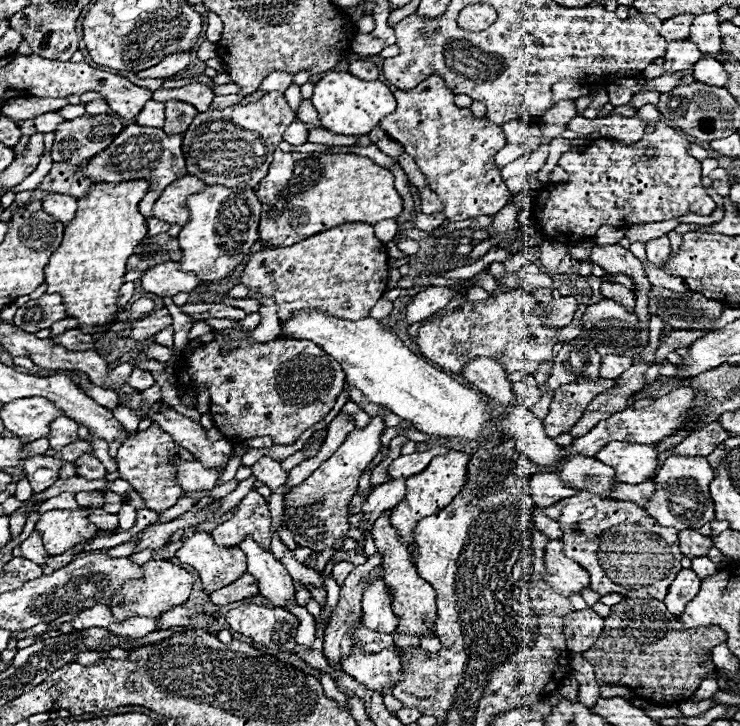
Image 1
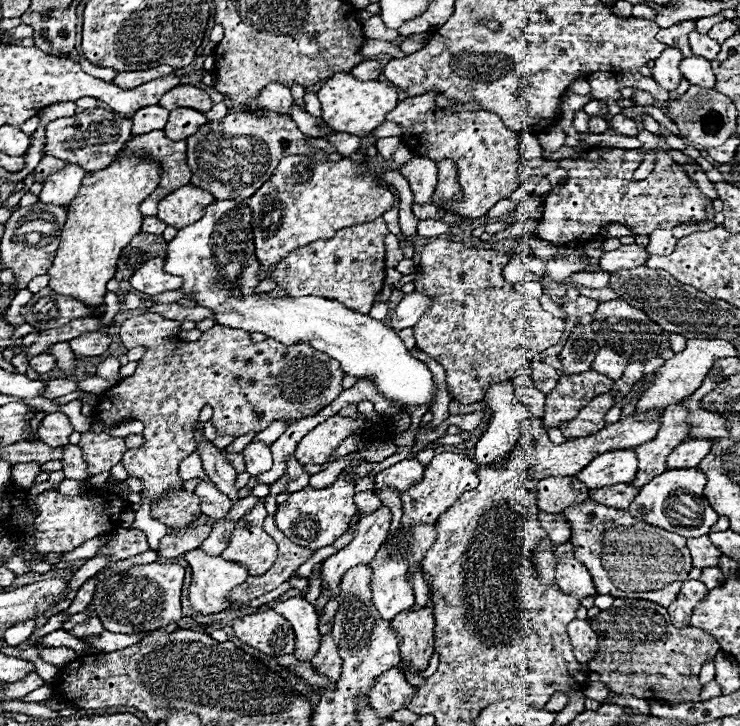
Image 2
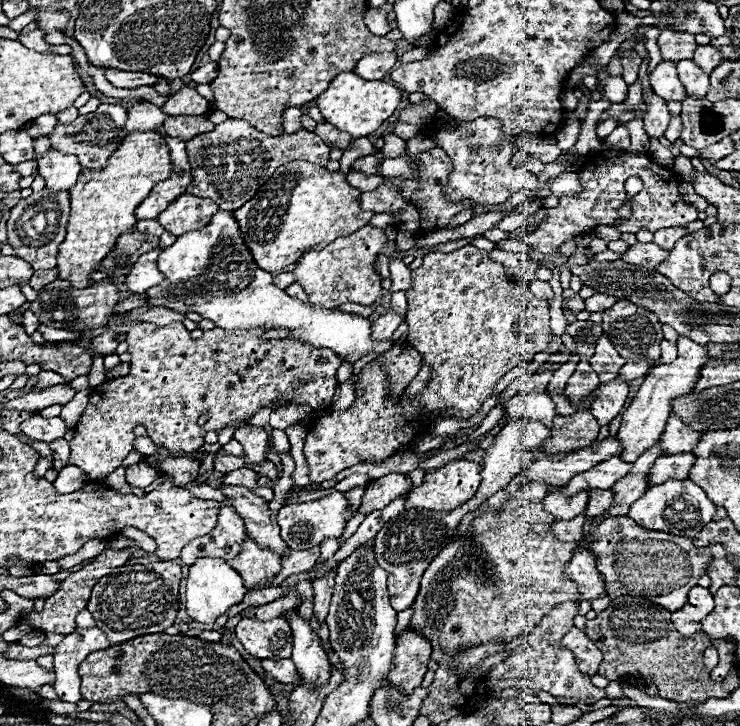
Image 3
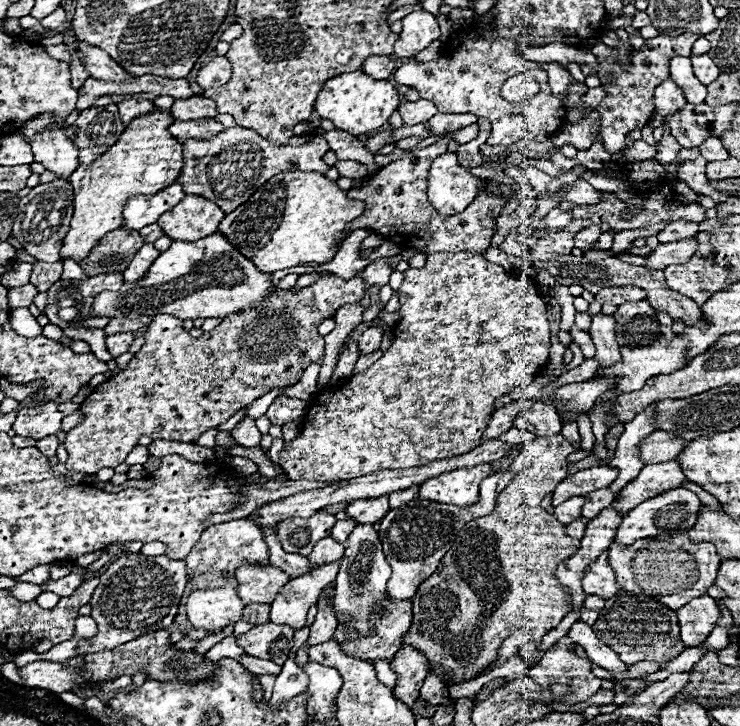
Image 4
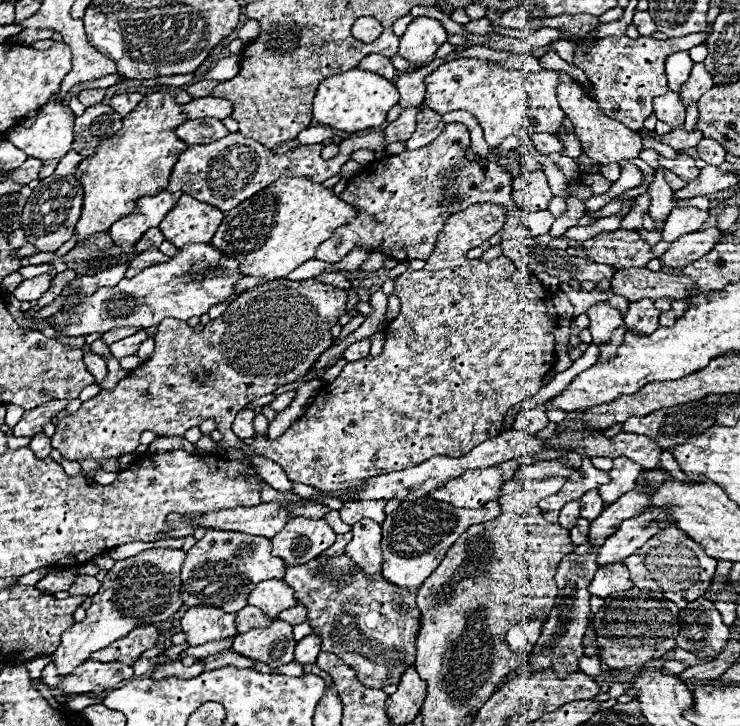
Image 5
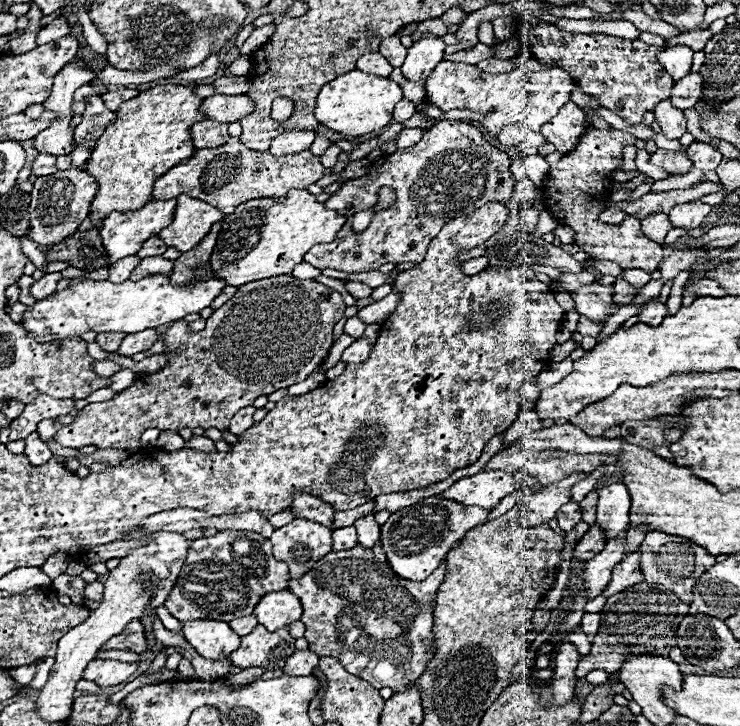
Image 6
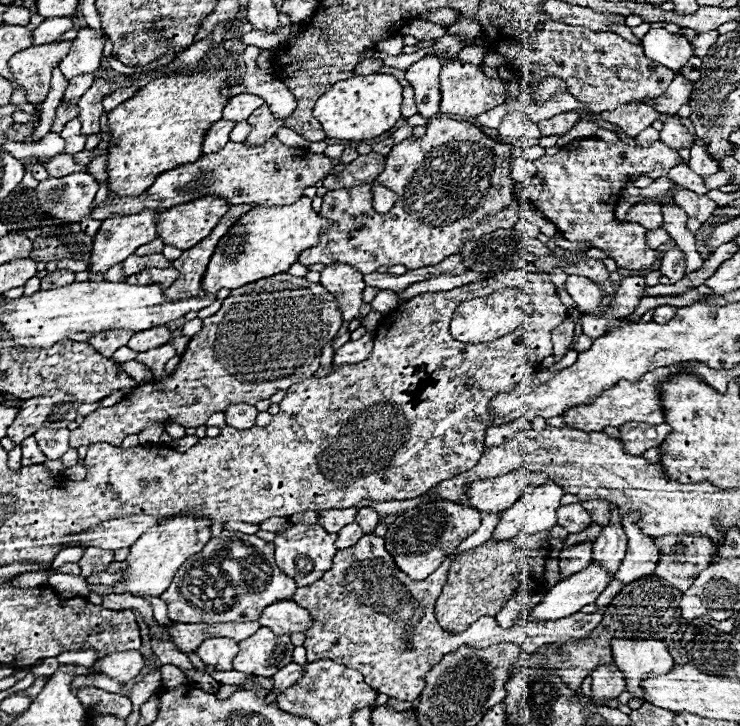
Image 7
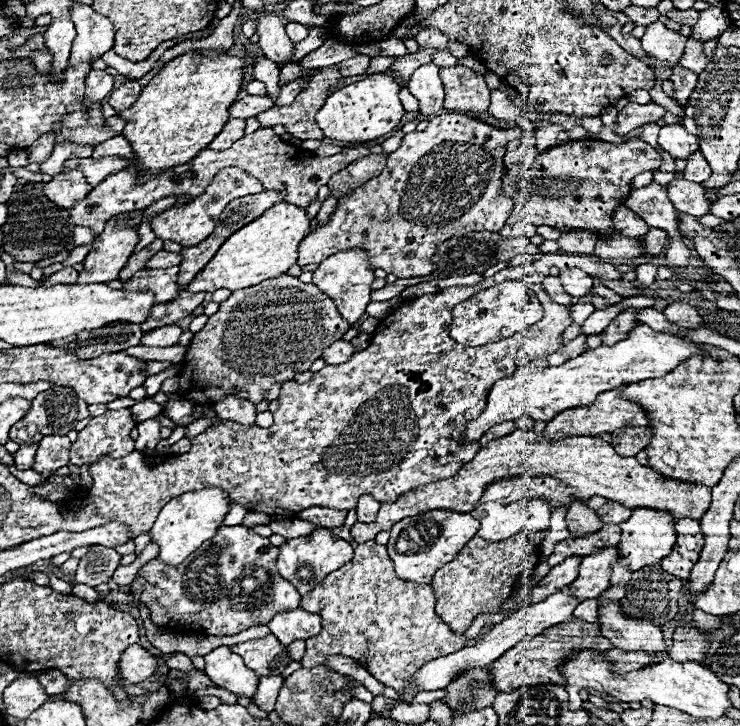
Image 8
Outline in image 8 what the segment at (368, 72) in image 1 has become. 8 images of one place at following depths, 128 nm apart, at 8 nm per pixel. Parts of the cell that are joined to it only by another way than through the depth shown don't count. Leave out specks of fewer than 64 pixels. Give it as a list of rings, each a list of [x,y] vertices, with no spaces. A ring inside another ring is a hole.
[[[358,54],[354,58],[348,58],[348,60],[342,60],[342,64],[338,64],[338,70],[344,78],[348,76],[358,76],[362,74],[370,64],[370,56],[364,56],[364,54]]]

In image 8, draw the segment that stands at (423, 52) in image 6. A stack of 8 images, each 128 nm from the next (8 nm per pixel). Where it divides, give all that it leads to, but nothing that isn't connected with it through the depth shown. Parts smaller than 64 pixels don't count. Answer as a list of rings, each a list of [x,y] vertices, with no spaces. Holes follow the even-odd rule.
[[[424,64],[420,66],[412,78],[408,80],[406,86],[420,104],[420,114],[422,116],[434,116],[444,102],[444,90],[442,90],[442,80],[438,76],[438,66],[434,64]]]

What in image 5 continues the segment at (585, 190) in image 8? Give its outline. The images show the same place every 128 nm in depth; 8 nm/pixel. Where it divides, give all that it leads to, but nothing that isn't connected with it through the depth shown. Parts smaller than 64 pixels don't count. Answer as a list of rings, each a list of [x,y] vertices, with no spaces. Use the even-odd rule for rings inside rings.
[[[560,72],[560,86],[558,86],[558,102],[562,106],[562,110],[568,114],[568,118],[572,120],[574,124],[574,130],[576,130],[576,136],[582,144],[582,150],[588,158],[592,158],[598,166],[602,164],[612,164],[612,162],[618,162],[618,160],[630,160],[630,158],[638,158],[640,150],[642,150],[642,138],[638,132],[634,130],[628,130],[628,126],[616,122],[616,120],[610,120],[602,114],[602,110],[598,108],[598,104],[584,94],[584,88],[574,82],[568,74]],[[676,154],[674,158],[674,174],[680,176],[682,180],[690,182],[692,178],[698,176],[698,168],[696,168],[696,160],[690,158],[688,154]],[[618,228],[616,232],[600,232],[584,244],[586,256],[594,262],[604,262],[608,266],[620,268],[640,268],[646,266],[652,258],[652,244],[644,242],[640,232],[630,232]]]

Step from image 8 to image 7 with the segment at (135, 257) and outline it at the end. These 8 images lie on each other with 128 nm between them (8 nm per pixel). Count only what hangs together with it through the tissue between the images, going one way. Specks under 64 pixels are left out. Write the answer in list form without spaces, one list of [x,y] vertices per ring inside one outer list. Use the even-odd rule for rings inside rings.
[[[156,238],[156,240],[152,240],[152,242],[144,244],[144,246],[140,246],[140,250],[136,250],[136,256],[146,256],[146,254],[158,254],[158,252],[162,252],[162,248],[164,248],[164,242],[162,242],[160,238]]]

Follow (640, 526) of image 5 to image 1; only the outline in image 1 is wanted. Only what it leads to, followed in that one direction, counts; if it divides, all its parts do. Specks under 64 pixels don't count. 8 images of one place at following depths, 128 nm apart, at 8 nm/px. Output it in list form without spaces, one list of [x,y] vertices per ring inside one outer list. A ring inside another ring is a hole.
[[[670,454],[662,468],[654,476],[656,492],[644,506],[648,516],[652,516],[660,526],[672,526],[676,530],[698,530],[704,524],[716,520],[714,504],[708,492],[708,484],[712,482],[712,468],[706,458],[682,458]]]

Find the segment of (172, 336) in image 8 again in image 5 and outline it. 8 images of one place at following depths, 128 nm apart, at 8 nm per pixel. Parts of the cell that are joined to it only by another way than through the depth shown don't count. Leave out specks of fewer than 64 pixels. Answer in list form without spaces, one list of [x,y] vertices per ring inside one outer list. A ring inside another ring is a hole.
[[[140,330],[140,332],[136,332],[136,334],[132,334],[132,336],[124,338],[124,340],[114,342],[114,344],[110,346],[110,350],[112,350],[114,358],[132,356],[132,354],[138,352],[138,348],[140,348],[140,344],[142,344],[144,340],[148,340],[148,334],[146,334],[146,330]]]

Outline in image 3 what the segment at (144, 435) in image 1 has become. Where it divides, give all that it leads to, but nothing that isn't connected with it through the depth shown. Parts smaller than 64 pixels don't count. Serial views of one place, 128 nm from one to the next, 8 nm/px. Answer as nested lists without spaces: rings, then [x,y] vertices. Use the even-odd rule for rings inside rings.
[[[138,322],[126,334],[130,344],[128,352],[132,354],[130,368],[132,372],[122,378],[106,380],[96,386],[90,394],[88,406],[74,428],[74,438],[68,442],[70,446],[70,464],[82,468],[90,480],[98,480],[114,472],[124,456],[132,450],[134,442],[134,426],[144,424],[148,430],[148,438],[152,438],[164,452],[150,456],[152,460],[168,458],[172,452],[184,450],[194,452],[202,446],[206,432],[220,432],[224,426],[240,420],[240,426],[246,424],[250,416],[254,416],[260,408],[270,404],[276,396],[288,398],[288,404],[308,404],[314,410],[320,410],[332,404],[336,382],[336,368],[340,366],[340,356],[332,354],[332,350],[308,346],[306,342],[292,340],[264,340],[258,330],[220,330],[212,328],[202,334],[202,338],[192,340],[190,332],[182,322],[172,322],[168,326],[156,326],[150,322]],[[208,412],[208,420],[204,426],[198,424],[198,418]]]

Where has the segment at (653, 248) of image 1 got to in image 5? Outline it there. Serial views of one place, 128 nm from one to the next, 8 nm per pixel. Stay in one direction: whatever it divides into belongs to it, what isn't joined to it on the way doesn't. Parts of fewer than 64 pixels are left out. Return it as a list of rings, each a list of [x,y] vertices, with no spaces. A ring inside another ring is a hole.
[[[684,206],[684,208],[672,208],[664,230],[662,230],[662,238],[668,242],[674,242],[676,238],[690,234],[690,232],[698,232],[702,228],[702,224],[706,222],[708,212],[694,208],[694,206]]]

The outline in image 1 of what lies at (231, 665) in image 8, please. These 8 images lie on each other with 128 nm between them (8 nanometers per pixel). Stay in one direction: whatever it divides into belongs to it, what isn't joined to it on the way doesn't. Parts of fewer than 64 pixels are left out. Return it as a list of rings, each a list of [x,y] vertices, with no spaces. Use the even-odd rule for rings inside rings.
[[[208,532],[190,536],[176,552],[176,558],[200,574],[206,596],[210,596],[212,590],[220,590],[220,586],[228,586],[228,582],[234,582],[240,574],[246,574],[244,552],[240,548],[216,546]]]

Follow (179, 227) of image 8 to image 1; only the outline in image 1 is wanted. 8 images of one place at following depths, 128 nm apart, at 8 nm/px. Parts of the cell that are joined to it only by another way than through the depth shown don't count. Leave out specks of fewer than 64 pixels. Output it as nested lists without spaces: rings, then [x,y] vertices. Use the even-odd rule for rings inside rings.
[[[184,176],[176,182],[172,182],[162,196],[156,200],[154,204],[154,218],[160,218],[168,224],[178,224],[184,226],[184,222],[188,222],[188,206],[184,206],[184,202],[188,200],[188,194],[196,194],[200,190],[204,190],[204,182],[194,178],[194,176]]]

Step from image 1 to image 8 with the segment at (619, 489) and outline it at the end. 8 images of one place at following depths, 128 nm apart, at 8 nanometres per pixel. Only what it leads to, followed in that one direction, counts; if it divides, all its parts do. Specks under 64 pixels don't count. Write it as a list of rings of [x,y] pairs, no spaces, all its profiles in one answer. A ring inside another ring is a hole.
[[[590,498],[588,500],[588,506],[600,516],[602,522],[606,524],[622,524],[630,518],[632,514],[632,508],[626,508],[624,504],[618,504],[618,502],[612,502],[608,498]]]

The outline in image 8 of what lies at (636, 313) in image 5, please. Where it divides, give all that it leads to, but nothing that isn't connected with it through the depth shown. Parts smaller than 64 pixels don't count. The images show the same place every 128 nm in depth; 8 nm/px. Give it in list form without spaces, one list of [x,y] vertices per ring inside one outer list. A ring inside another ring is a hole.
[[[672,302],[664,310],[664,316],[678,328],[696,328],[696,326],[700,326],[700,322],[704,322],[702,312],[690,304],[684,304],[684,302]]]

